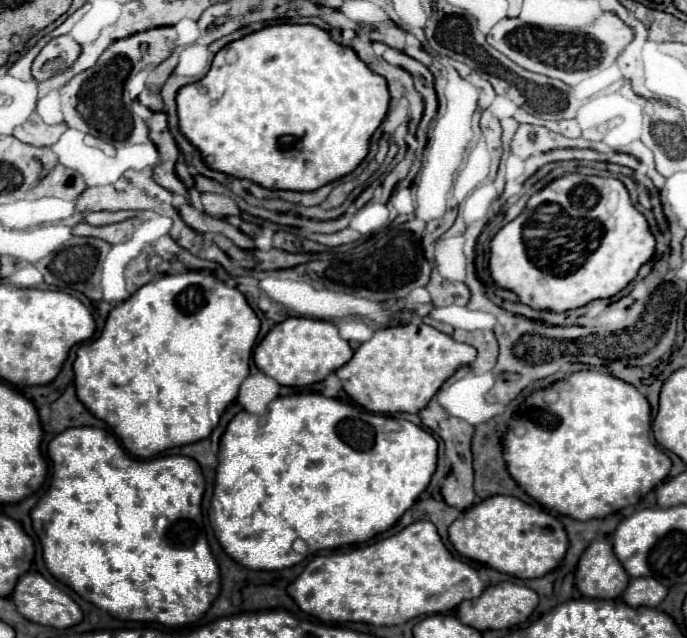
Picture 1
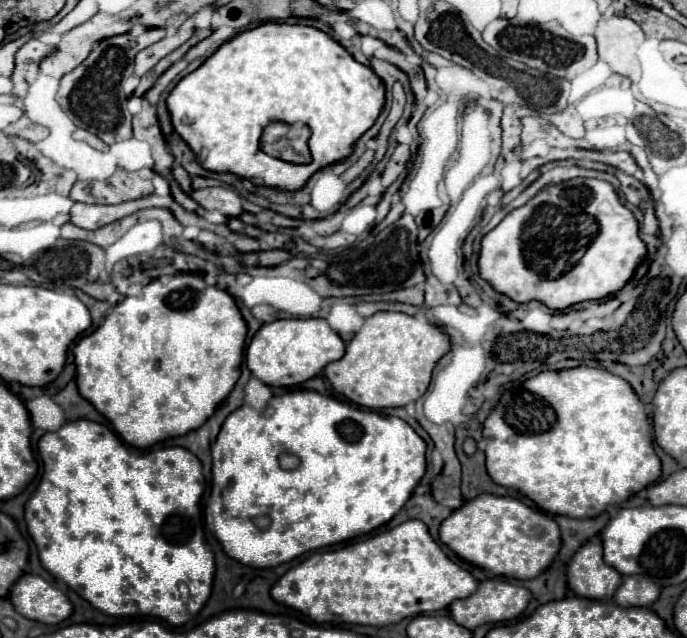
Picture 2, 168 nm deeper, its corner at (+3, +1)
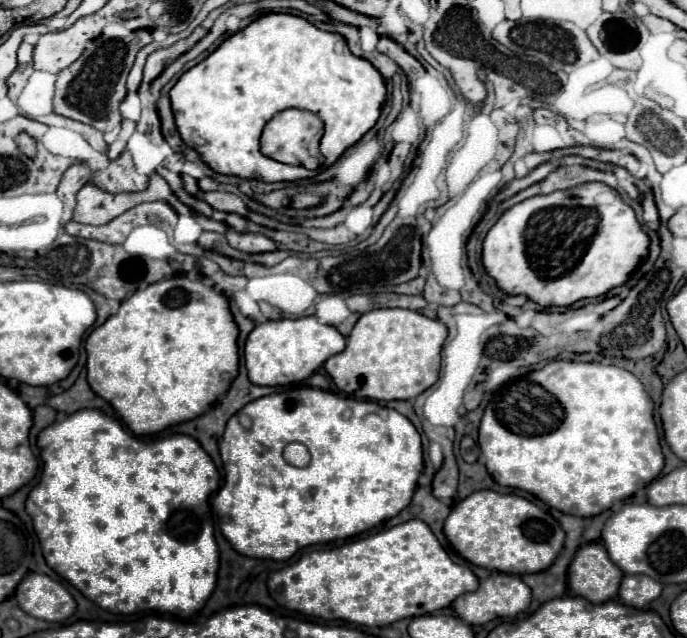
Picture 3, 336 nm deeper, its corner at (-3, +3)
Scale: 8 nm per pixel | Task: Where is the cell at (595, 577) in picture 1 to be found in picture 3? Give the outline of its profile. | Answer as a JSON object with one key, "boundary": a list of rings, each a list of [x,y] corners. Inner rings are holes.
{"boundary":[[[591,542],[577,550],[569,564],[567,578],[573,594],[601,604],[617,598],[623,572],[609,560],[601,542]]]}

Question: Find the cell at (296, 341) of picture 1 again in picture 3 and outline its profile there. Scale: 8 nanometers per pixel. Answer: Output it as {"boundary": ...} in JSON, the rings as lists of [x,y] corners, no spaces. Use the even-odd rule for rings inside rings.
{"boundary":[[[315,316],[307,318],[281,318],[281,320],[267,320],[255,324],[245,340],[245,366],[249,380],[257,386],[285,386],[293,382],[301,382],[309,378],[323,362],[345,350],[345,338],[339,334],[337,328],[317,322]]]}

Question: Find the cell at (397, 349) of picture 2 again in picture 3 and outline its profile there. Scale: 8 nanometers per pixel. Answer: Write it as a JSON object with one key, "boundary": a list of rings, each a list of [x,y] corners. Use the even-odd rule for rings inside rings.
{"boundary":[[[371,310],[361,314],[353,326],[351,334],[347,336],[347,348],[325,360],[325,370],[339,390],[355,398],[411,400],[437,382],[441,368],[439,352],[445,338],[445,324],[415,310]]]}

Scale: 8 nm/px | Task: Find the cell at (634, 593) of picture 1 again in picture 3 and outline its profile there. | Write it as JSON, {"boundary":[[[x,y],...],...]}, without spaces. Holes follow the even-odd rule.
{"boundary":[[[623,576],[619,598],[623,604],[641,608],[661,594],[661,584],[649,576]]]}

